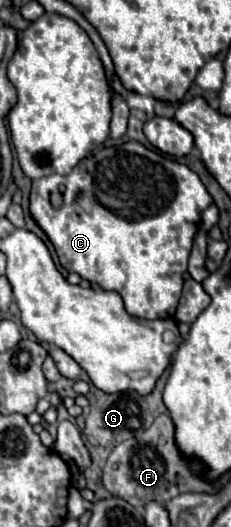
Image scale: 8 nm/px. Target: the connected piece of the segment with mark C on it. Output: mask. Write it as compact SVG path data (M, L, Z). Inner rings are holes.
M125 142L125 144L119 144L119 146L103 146L99 150L95 150L91 156L87 156L85 160L81 160L81 164L77 164L77 168L73 168L71 174L67 176L61 176L61 174L51 174L51 176L45 176L41 180L35 180L33 182L33 188L31 188L31 194L29 194L29 212L33 216L33 220L39 224L39 228L47 234L47 238L51 240L55 252L57 252L57 258L59 258L59 264L69 270L69 272L77 272L83 280L89 280L93 284L99 284L103 290L115 290L123 302L125 302L125 310L131 314L131 316L137 316L137 318L145 318L145 320L167 320L167 318L173 318L173 312L177 310L177 300L181 296L181 288L183 288L183 274L187 272L187 260L189 260L189 252L191 252L191 246L193 246L193 238L199 230L199 220L201 220L201 212L203 208L207 208L211 204L211 196L207 192L207 188L203 186L201 178L189 170L185 164L179 164L171 158L165 158L161 156L159 152L155 150L149 150L145 148L143 144L139 142ZM51 192L59 192L61 198L63 198L63 204L59 208L53 208L51 206ZM81 196L93 196L97 200L95 208L91 214L85 214L83 208L79 206L79 198Z

